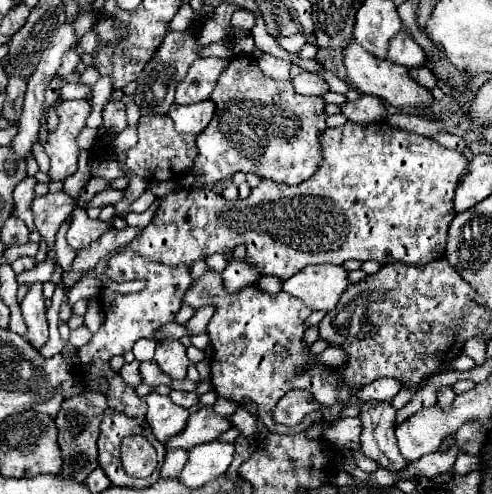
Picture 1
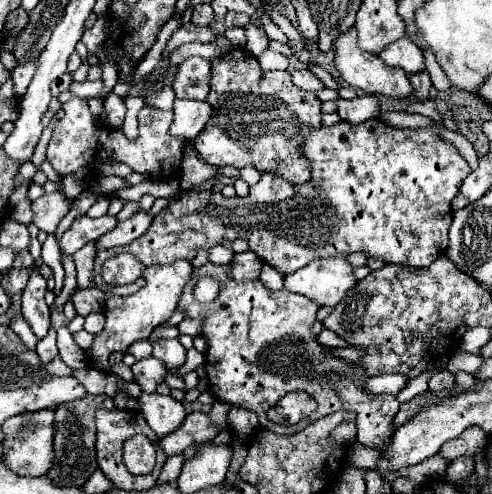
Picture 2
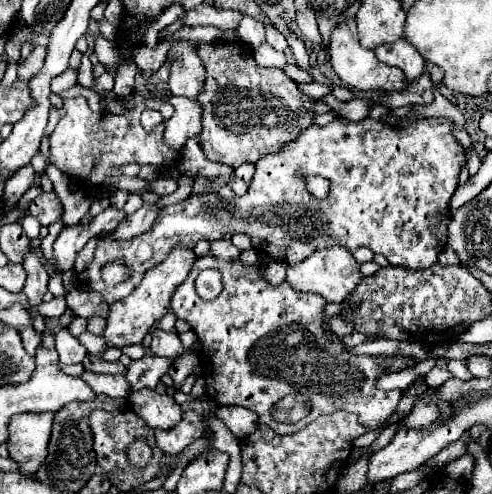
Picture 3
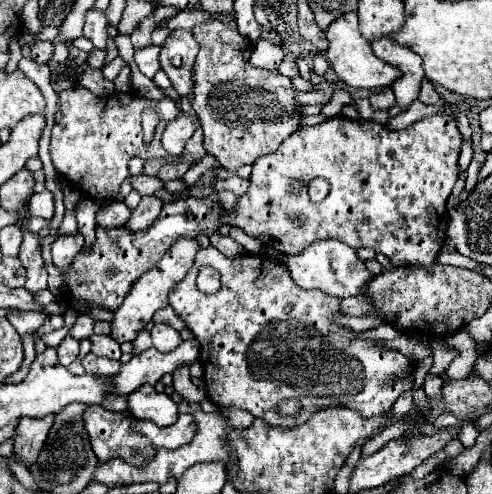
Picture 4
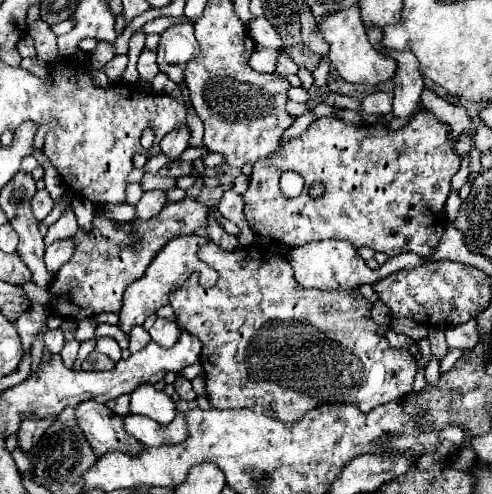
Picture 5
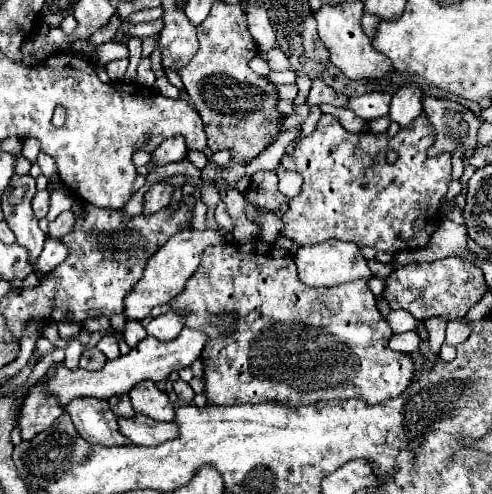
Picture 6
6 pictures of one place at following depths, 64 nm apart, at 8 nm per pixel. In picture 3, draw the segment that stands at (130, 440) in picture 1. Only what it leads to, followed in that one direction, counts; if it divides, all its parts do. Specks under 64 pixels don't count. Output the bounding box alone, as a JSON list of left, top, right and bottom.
[128,440,152,468]

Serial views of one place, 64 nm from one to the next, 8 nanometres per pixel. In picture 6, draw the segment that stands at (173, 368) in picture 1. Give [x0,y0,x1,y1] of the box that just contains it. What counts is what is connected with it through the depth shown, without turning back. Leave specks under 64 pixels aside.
[146,310,184,342]

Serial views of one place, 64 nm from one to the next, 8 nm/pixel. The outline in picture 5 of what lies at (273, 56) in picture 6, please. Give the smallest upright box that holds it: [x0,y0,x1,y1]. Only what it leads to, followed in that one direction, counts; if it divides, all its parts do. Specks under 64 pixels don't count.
[276,52,298,76]

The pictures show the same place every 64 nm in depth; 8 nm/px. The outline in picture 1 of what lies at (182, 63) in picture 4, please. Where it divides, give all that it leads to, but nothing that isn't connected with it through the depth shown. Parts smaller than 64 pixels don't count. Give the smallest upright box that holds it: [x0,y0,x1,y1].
[176,58,230,104]

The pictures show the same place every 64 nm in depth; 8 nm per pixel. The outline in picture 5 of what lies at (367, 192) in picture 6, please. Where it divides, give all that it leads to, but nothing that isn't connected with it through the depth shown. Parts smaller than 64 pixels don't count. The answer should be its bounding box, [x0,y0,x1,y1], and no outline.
[242,112,462,258]

